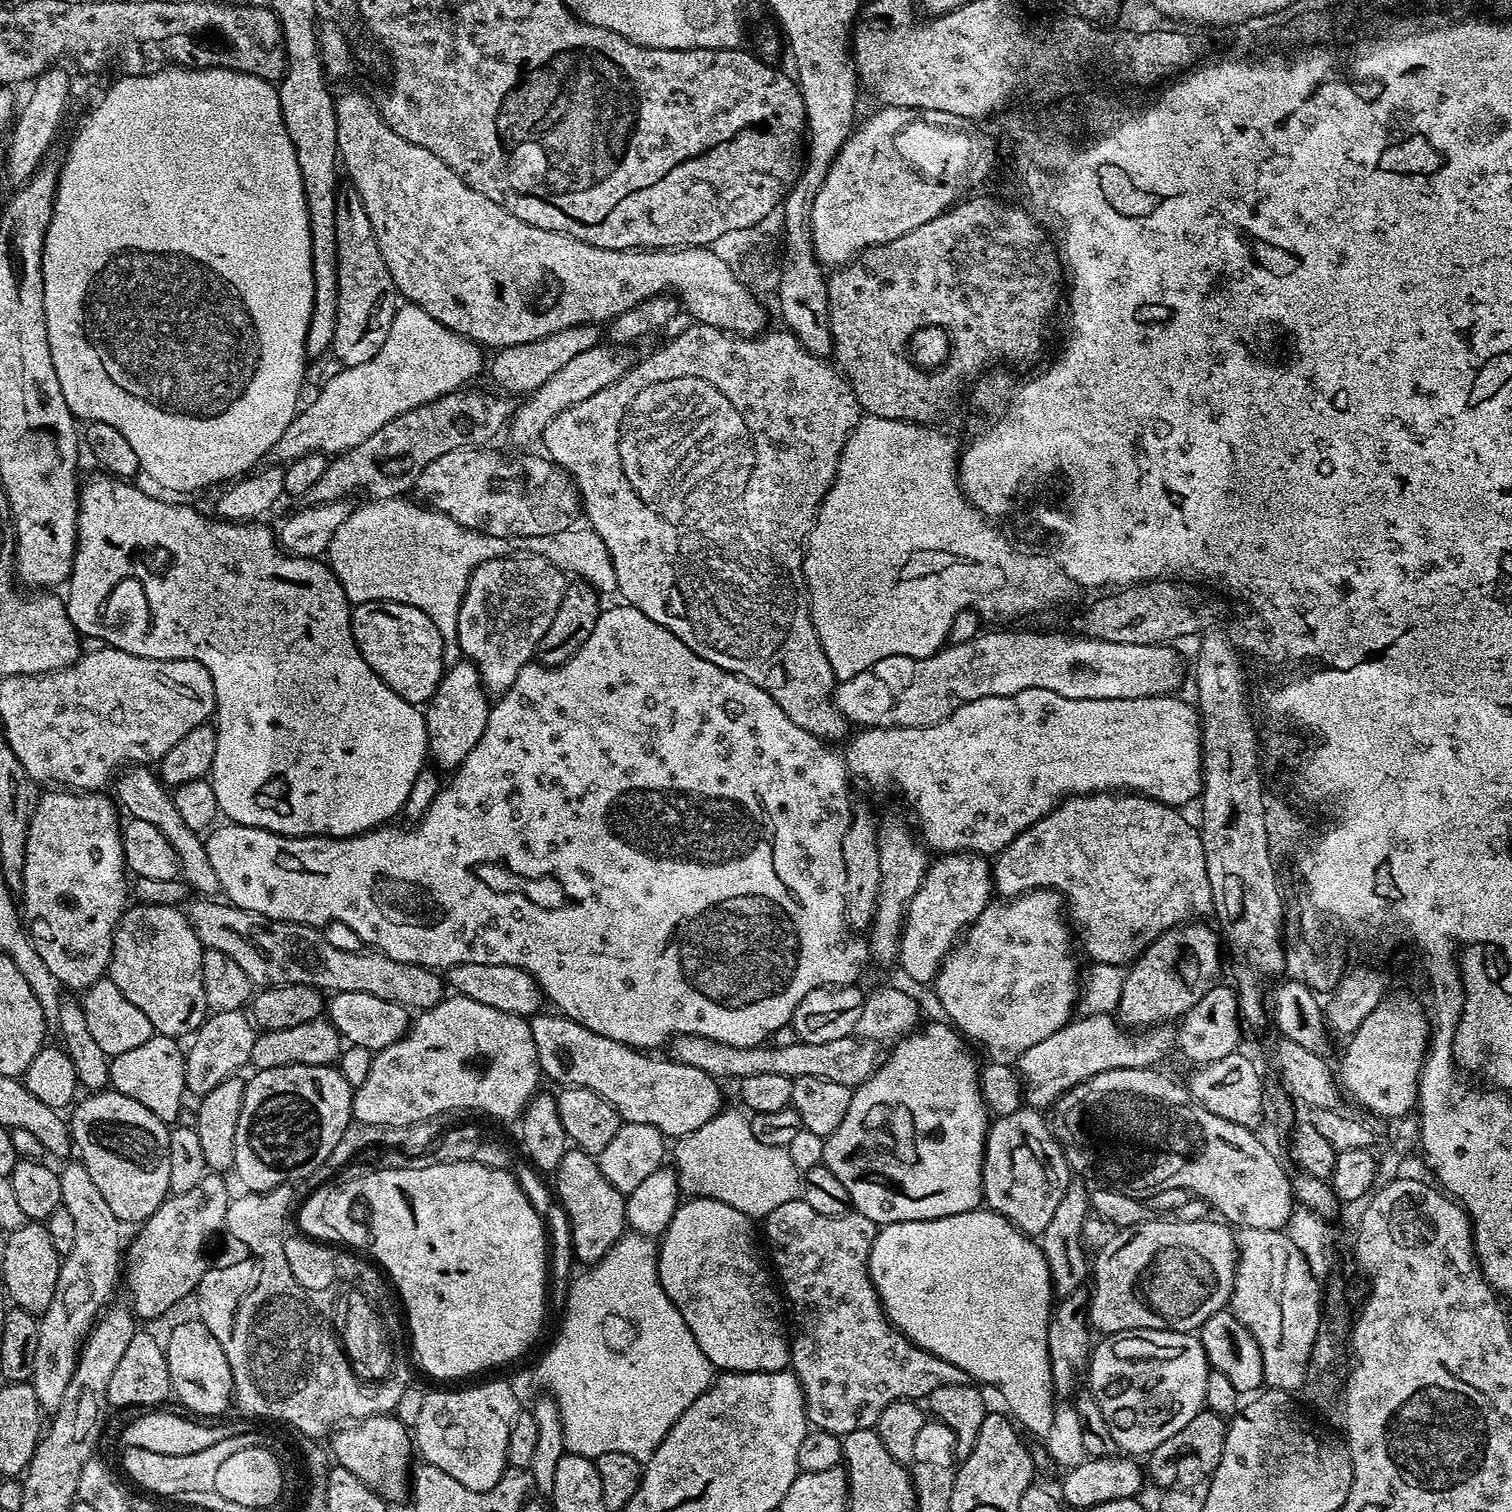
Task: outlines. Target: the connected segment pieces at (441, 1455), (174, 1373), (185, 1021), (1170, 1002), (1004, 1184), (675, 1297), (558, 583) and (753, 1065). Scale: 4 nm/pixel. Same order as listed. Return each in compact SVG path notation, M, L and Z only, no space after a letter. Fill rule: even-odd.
M492 1380L489 1384L476 1384L473 1388L456 1386L453 1392L431 1392L426 1395L426 1402L422 1405L418 1422L414 1429L414 1448L420 1452L423 1463L438 1466L450 1478L462 1482L466 1490L485 1492L500 1481L504 1469L509 1467L506 1446L510 1442L510 1426L522 1411L522 1404L516 1397L516 1392L504 1380Z
M199 1318L184 1320L166 1339L168 1369L172 1392L185 1404L189 1413L200 1418L220 1418L220 1415L234 1400L232 1391L232 1375L226 1362L226 1354L222 1354L222 1346L218 1346L218 1338L206 1330Z
M136 902L116 923L107 975L150 1018L153 1033L188 1038L202 1027L210 1012L206 990L202 990L205 951L179 907Z
M1185 922L1166 930L1148 945L1127 969L1118 1007L1119 1023L1129 1029L1136 1028L1132 1030L1144 1030L1161 1022L1175 1021L1190 1011L1211 988L1217 987L1222 940L1213 932L1204 922ZM1176 976L1184 984L1176 984Z
M1021 1106L1018 1110L1014 1110L1014 1114L998 1116L991 1121L988 1137L984 1143L982 1166L983 1203L991 1211L1004 1216L1021 1232L1033 1238L1039 1237L1046 1230L1050 1218L1054 1218L1054 1210L1058 1207L1058 1202L1062 1202L1062 1194L1068 1189L1069 1183L1068 1159L1064 1156L1056 1137L1053 1136L1043 1111Z
M688 1198L672 1215L668 1231L663 1234L658 1244L658 1267L662 1290L666 1290L670 1302L676 1307L678 1314L682 1314L686 1326L690 1330L690 1334L694 1334L694 1342L698 1342L702 1354L706 1354L706 1358L712 1364L713 1369L720 1372L782 1372L790 1364L790 1336L787 1331L784 1333L784 1324L786 1328L785 1313L784 1316L780 1313L782 1296L777 1285L775 1283L772 1285L768 1281L769 1269L766 1264L766 1269L764 1269L764 1264L760 1261L760 1252L756 1249L756 1236L752 1233L752 1224L753 1221L746 1214L742 1214L742 1210L734 1210L734 1206L707 1198Z
M531 554L499 556L497 560L482 562L473 570L458 610L458 642L461 653L476 667L489 693L505 692L518 676L518 670L536 656L542 634L550 630L550 622L554 622L554 614L558 614L565 587L565 573L546 558Z
M698 1035L678 1036L671 1041L668 1050L669 1059L675 1061L676 1064L694 1066L701 1069L708 1076L717 1078L730 1078L736 1076L735 1079L741 1080L750 1074L782 1074L788 1079L796 1079L798 1077L820 1077L826 1078L828 1081L839 1082L851 1088L859 1087L868 1077L874 1073L879 1065L882 1051L881 1046L875 1039L858 1039L851 1036L846 1039L835 1039L832 1042L824 1043L802 1043L795 1042L792 1046L785 1048L774 1047L771 1044L763 1044L758 1047L742 1048L726 1046L725 1044L714 1042L712 1039L702 1038Z

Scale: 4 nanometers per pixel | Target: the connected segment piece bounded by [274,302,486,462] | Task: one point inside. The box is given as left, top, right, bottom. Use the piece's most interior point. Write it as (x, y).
(422, 359)

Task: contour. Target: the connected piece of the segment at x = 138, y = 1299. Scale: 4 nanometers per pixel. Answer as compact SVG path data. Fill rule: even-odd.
M205 1174L202 1182L181 1196L169 1195L149 1220L139 1225L136 1241L126 1248L126 1280L132 1295L130 1307L141 1321L164 1316L179 1300L199 1289L204 1276L204 1243L224 1227L230 1195L225 1177Z

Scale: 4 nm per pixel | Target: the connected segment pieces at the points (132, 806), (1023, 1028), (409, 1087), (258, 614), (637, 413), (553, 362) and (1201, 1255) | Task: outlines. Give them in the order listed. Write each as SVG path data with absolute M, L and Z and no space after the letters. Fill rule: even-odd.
M128 766L115 777L114 788L115 784L115 799L125 813L129 812L127 815L131 819L150 822L150 826L158 826L158 830L166 834L166 840L170 842L170 846L174 846L174 854L178 854L180 876L189 889L204 898L216 898L216 895L219 897L222 889L218 874L214 874L214 866L210 866L210 854L206 854L205 837L186 826L186 821L178 814L178 806L174 806L169 789L162 783L159 775L148 766Z
M1047 888L990 902L940 963L934 989L949 1021L969 1041L977 1040L989 1048L993 1061L1015 1061L1030 1046L1050 1038L1050 1034L1065 1028L1073 1019L1078 999L1078 972L1076 976L1076 960L1072 957L1074 932L1069 921L1060 917L1060 908L1062 912L1061 897Z
M459 994L449 995L442 999L440 1003L429 1008L427 1011L421 1011L416 1020L411 1021L410 1027L405 1032L404 1037L390 1046L386 1046L381 1052L375 1053L372 1058L372 1065L360 1088L355 1089L352 1098L352 1115L355 1123L373 1124L374 1126L410 1126L414 1122L422 1122L426 1118L434 1118L443 1112L460 1112L464 1108L477 1108L480 1112L485 1112L488 1116L497 1116L500 1120L515 1121L523 1112L524 1107L529 1100L536 1095L538 1085L536 1083L542 1080L540 1070L540 1059L536 1056L536 1047L534 1046L534 1034L526 1028L525 1017L509 1016L506 1010L494 1010L494 1006L482 1006L482 1002L474 1002L474 998L466 998Z
M99 474L78 492L76 510L76 553L72 573L68 575L66 603L68 617L81 637L103 642L107 647L126 650L142 658L155 660L197 660L206 666L214 682L216 711L216 753L210 773L217 809L229 821L242 826L254 826L283 836L360 836L373 828L387 825L404 811L410 786L429 759L428 731L417 705L406 702L360 656L352 633L352 608L342 590L342 582L323 559L311 556L289 556L280 547L277 537L264 522L237 522L221 518L207 520L188 504L171 504L156 496L147 496L134 483L118 476ZM123 580L132 580L132 596L120 596Z
M693 323L681 336L669 339L669 344L655 350L660 356L676 356L676 360L684 360L684 364L676 364L676 368L684 368L680 376L684 373L704 376L704 379L718 383L720 388L616 388L611 384L598 390L598 394L590 394L590 398L584 402L578 402L558 413L546 426L542 444L548 447L546 452L550 459L566 469L576 481L583 515L588 515L587 523L598 534L598 538L606 542L619 595L624 595L623 599L633 608L642 610L646 618L658 622L679 640L686 642L686 646L690 646L694 654L706 658L706 662L714 662L714 666L766 689L774 702L782 706L786 718L790 718L794 726L802 726L802 730L814 734L820 740L833 742L842 739L844 735L847 737L850 725L834 703L838 681L830 666L830 658L826 658L826 650L822 650L816 627L812 625L808 584L804 581L804 550L816 515L820 513L820 504L836 477L844 443L862 419L862 409L848 381L825 357L816 356L804 348L798 337L788 330L772 331L749 338L733 336L731 332L711 328L709 324ZM632 428L636 428L636 436L644 436L644 444L676 444L676 448L672 448L672 452L660 452L660 448L652 448L652 452L640 452L640 448L636 448L636 456L632 456L632 452L624 456L624 452L620 452L620 448L624 448L624 432L632 432Z
M579 324L566 330L558 330L541 340L499 349L495 353L496 358L493 362L491 359L490 362L490 368L492 364L492 380L497 384L495 387L504 394L516 394L512 392L530 394L534 392L535 388L542 386L542 382L546 382L546 378L550 378L550 374L562 370L562 366L566 366L566 362L570 362L570 358L582 354L582 350L597 347L601 343L600 332L601 329L597 325Z
M1149 1218L1133 1228L1119 1229L1117 1235L1098 1248L1095 1253L1094 1263L1090 1268L1090 1295L1086 1309L1086 1319L1093 1329L1096 1328L1100 1334L1111 1334L1114 1332L1133 1332L1139 1328L1146 1330L1167 1330L1168 1332L1190 1332L1195 1333L1204 1325L1206 1318L1225 1311L1232 1299L1232 1287L1236 1277L1236 1238L1233 1229L1227 1223L1216 1218L1205 1218L1198 1222L1186 1222L1179 1218Z

